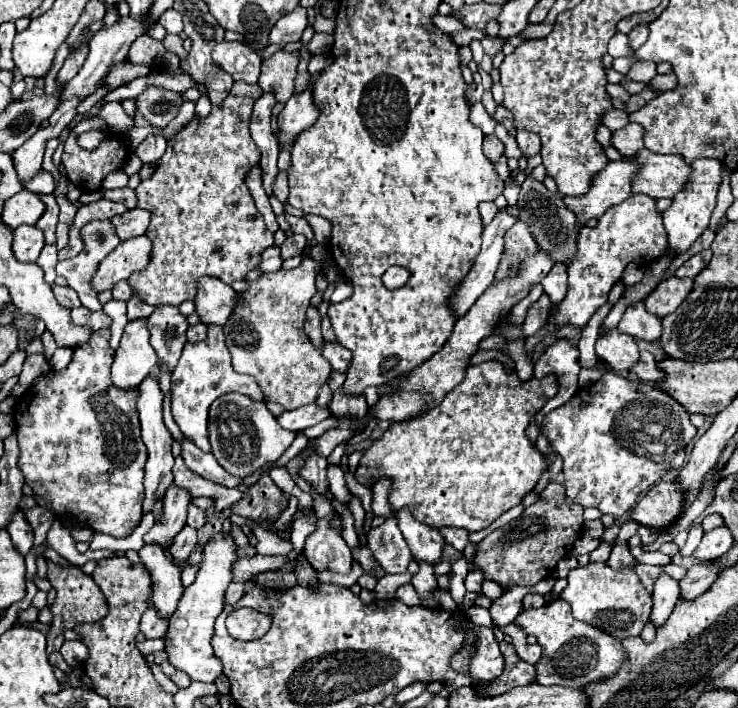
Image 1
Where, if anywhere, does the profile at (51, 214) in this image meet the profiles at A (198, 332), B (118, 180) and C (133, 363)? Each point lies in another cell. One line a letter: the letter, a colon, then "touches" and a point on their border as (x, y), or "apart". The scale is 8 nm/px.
A: apart
B: apart
C: apart

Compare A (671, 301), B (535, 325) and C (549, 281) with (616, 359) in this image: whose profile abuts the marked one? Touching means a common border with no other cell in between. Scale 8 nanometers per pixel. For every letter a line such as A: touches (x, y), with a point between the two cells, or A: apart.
A: apart
B: apart
C: apart

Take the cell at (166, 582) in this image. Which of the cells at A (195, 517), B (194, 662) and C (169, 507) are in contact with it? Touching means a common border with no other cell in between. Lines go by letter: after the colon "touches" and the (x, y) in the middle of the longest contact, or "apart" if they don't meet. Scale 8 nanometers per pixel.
A: apart
B: touches (177, 604)
C: touches (156, 544)

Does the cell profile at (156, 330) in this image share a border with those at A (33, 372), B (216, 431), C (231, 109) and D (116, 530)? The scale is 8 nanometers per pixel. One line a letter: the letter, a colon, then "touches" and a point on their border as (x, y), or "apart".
A: apart
B: apart
C: touches (167, 304)
D: apart

